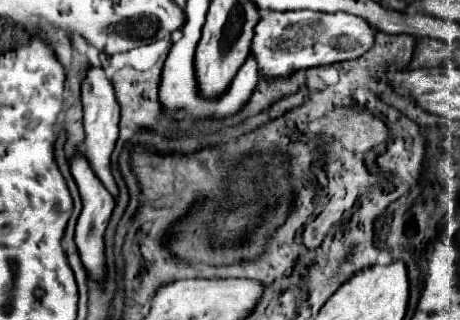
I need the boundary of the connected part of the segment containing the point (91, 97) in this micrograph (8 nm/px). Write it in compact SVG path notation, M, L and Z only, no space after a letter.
M90 65L86 69L86 77L82 81L82 105L84 105L84 129L86 129L86 139L84 139L84 153L94 169L94 173L104 181L106 189L118 197L118 187L114 183L114 177L110 173L110 153L114 151L116 139L118 139L118 121L120 121L120 105L114 95L114 85L106 77L102 67Z

